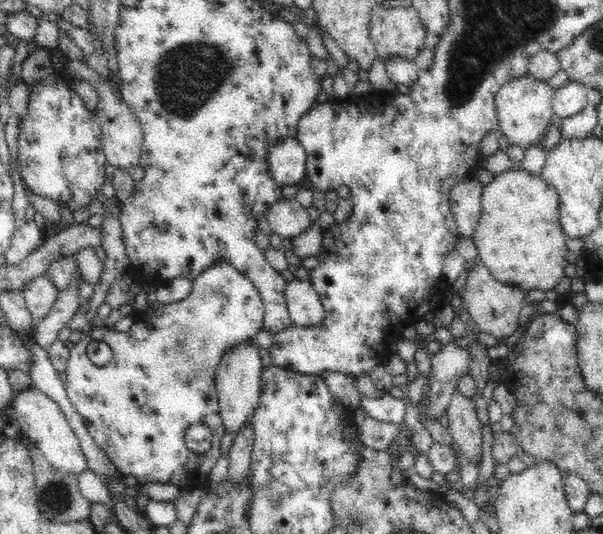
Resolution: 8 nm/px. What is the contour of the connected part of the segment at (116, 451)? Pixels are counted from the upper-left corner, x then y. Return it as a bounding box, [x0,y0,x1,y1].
[65,261,265,487]

